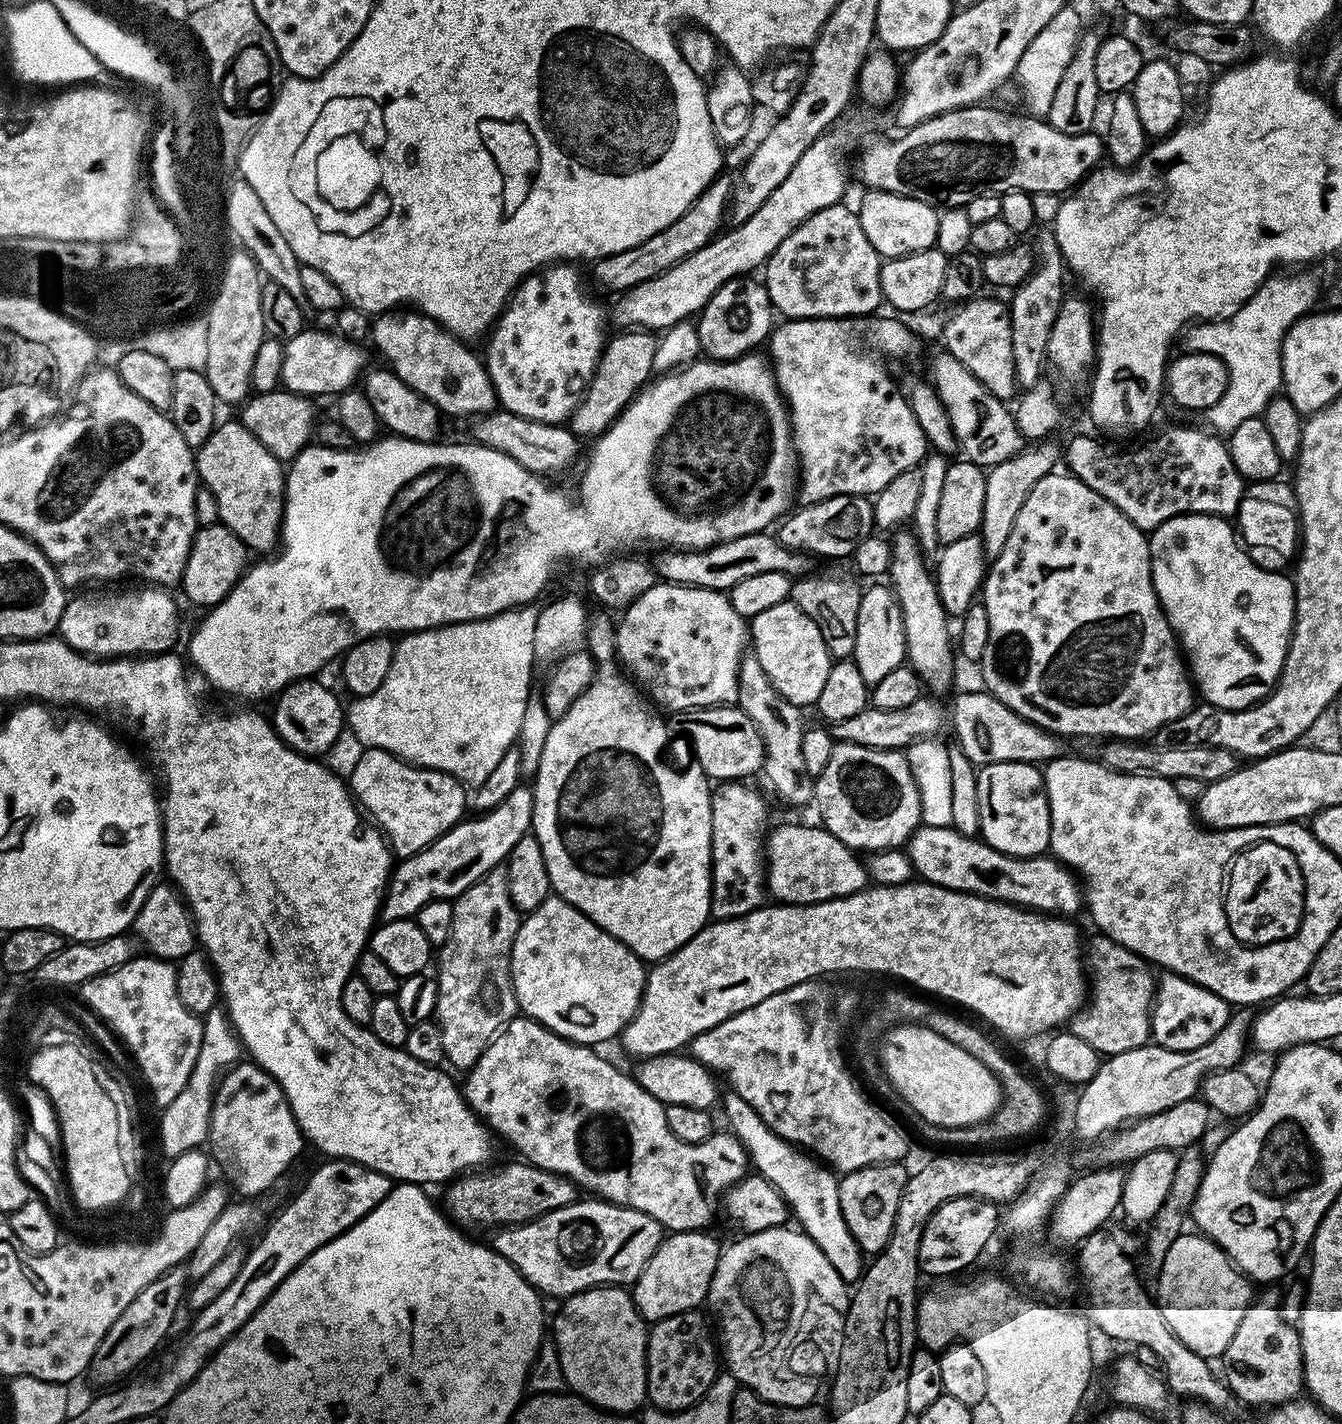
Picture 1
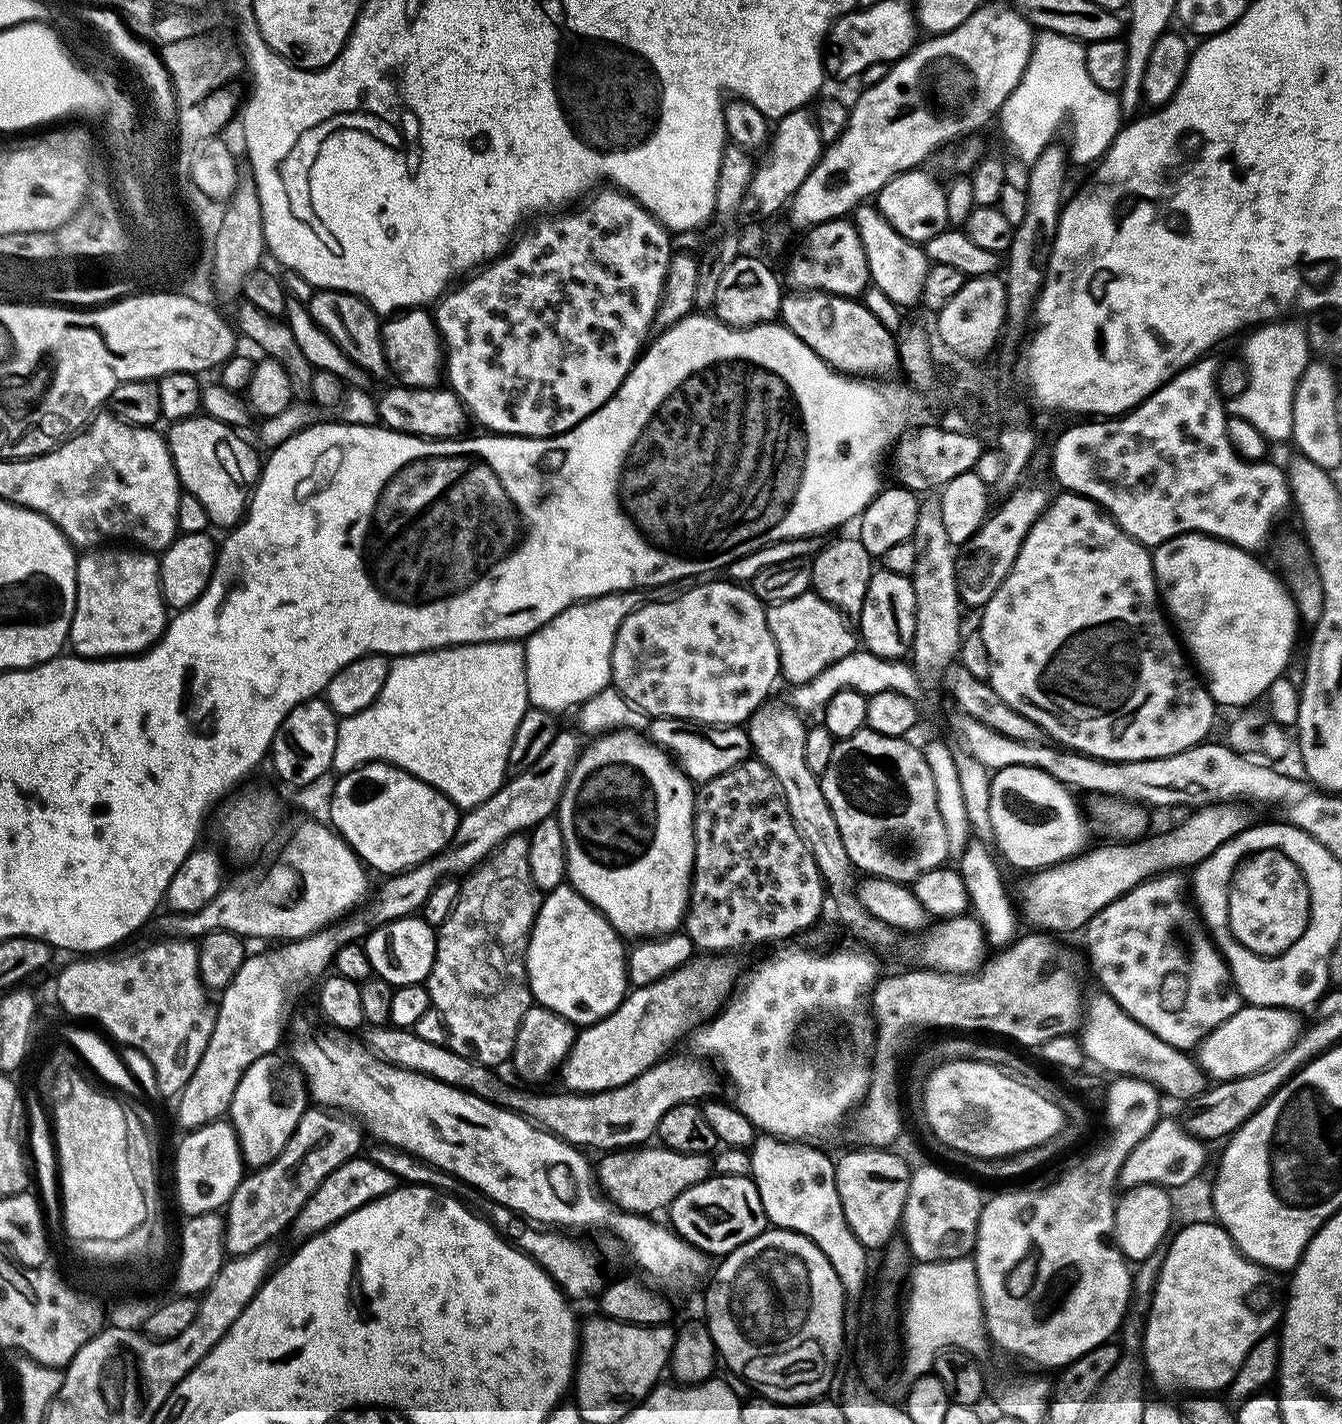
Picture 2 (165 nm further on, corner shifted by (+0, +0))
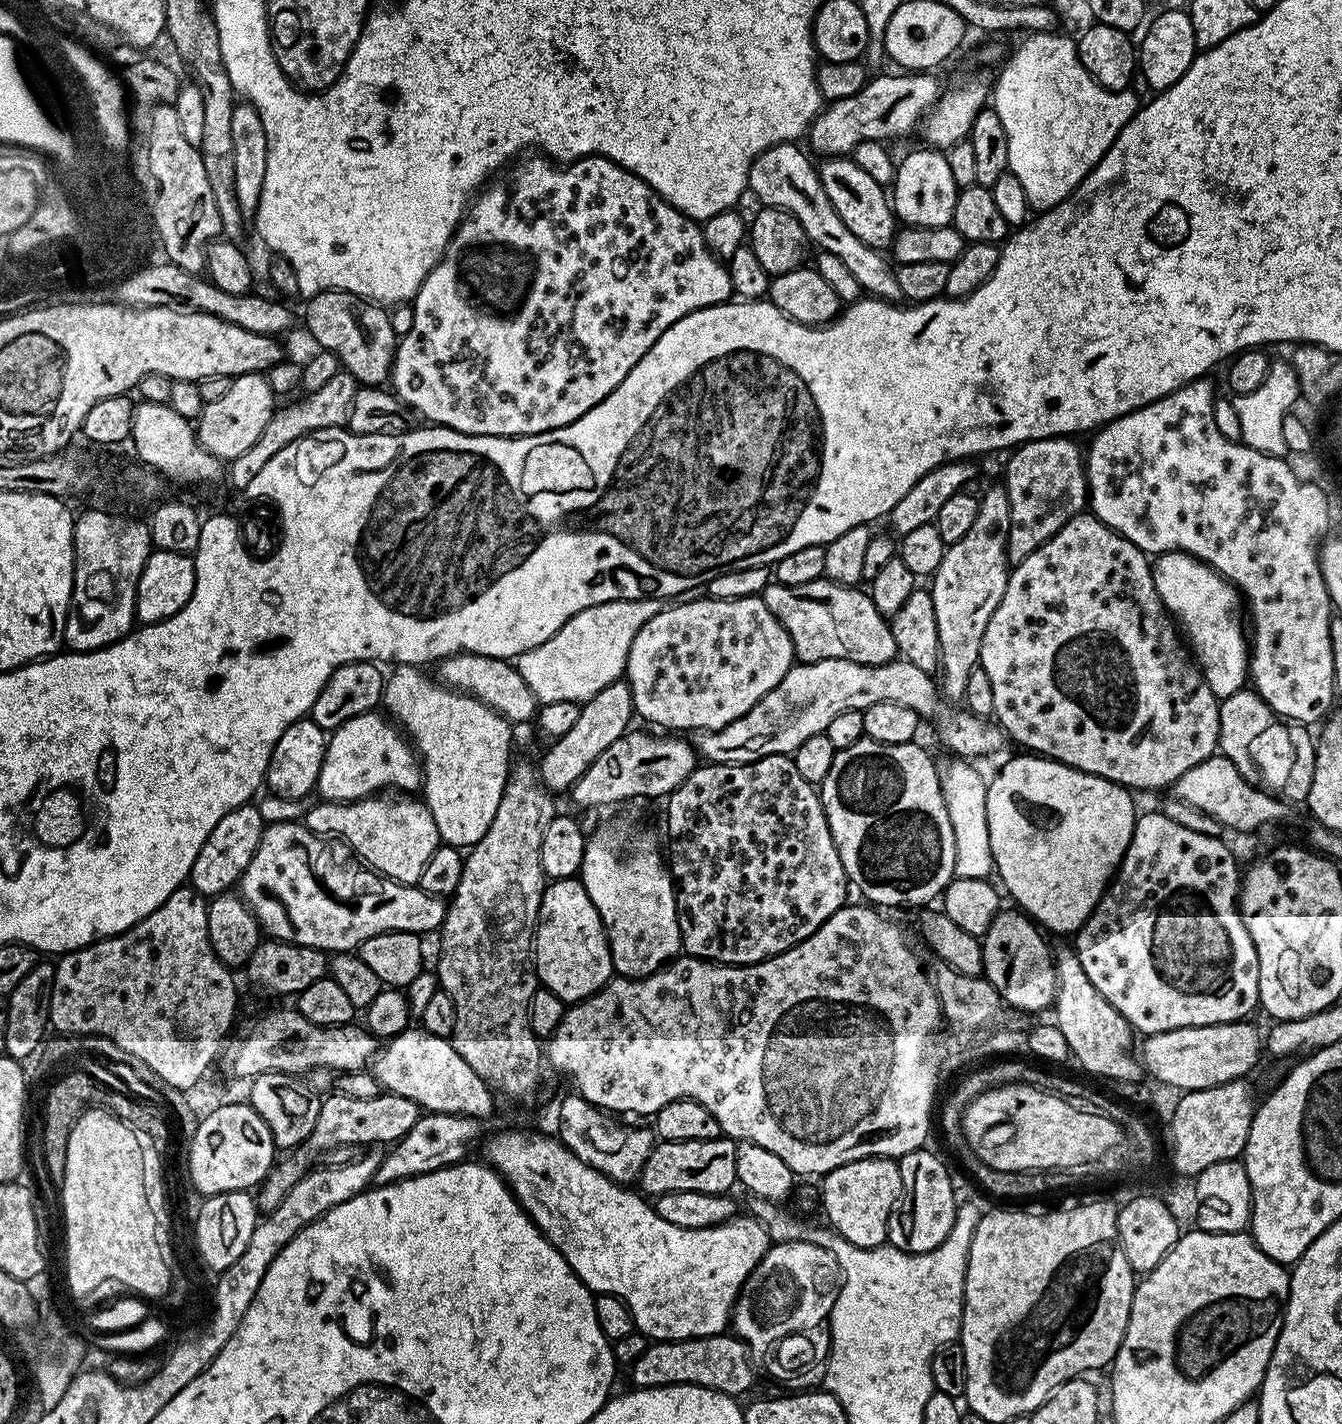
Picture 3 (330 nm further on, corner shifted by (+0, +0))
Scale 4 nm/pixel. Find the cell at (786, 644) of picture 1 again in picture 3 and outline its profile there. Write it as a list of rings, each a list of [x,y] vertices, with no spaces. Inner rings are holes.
[[[821,578],[802,586],[769,582],[762,593],[764,605],[790,634],[792,651],[801,664],[823,660],[853,660],[859,664],[885,664],[897,659],[891,623],[877,610],[867,591]]]

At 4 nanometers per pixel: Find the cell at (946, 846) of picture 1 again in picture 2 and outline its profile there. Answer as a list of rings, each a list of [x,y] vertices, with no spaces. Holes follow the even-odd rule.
[[[1236,802],[1205,804],[1192,810],[1186,822],[1173,824],[1169,832],[1157,836],[1145,835],[1131,842],[1104,842],[1101,848],[1089,847],[1078,856],[1063,860],[1049,868],[1029,871],[1020,884],[1018,908],[1023,919],[1028,919],[1033,929],[1047,933],[1079,933],[1102,906],[1110,906],[1143,880],[1166,874],[1171,870],[1186,870],[1201,864],[1218,846],[1230,842],[1238,833],[1249,827],[1247,807]]]

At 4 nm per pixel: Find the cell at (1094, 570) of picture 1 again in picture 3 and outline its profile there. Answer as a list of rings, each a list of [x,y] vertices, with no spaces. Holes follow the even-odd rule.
[[[1081,514],[1070,518],[1070,522],[1066,522],[1066,526],[1058,530],[1058,534],[1054,534],[1054,538],[1038,546],[1034,554],[1030,554],[1009,571],[1006,594],[1002,594],[1002,602],[998,602],[998,610],[994,610],[994,615],[986,625],[986,634],[982,634],[978,666],[986,670],[990,677],[990,687],[994,689],[995,723],[1004,729],[1011,743],[1013,740],[1014,743],[1021,744],[1024,747],[1021,749],[1029,753],[1059,760],[1061,764],[1068,764],[1080,772],[1101,776],[1129,790],[1141,788],[1144,792],[1156,792],[1159,788],[1171,789],[1176,780],[1182,778],[1186,770],[1190,770],[1190,766],[1198,766],[1198,762],[1210,758],[1220,743],[1220,700],[1204,681],[1181,633],[1172,632],[1171,627],[1173,628],[1170,613],[1154,586],[1152,565],[1145,552],[1113,528],[1107,528],[1094,515]]]

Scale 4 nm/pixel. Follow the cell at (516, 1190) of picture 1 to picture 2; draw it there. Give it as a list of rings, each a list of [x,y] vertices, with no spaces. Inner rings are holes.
[[[633,1146],[608,1150],[600,1161],[595,1161],[596,1182],[601,1192],[619,1211],[631,1212],[633,1216],[651,1217],[652,1212],[663,1213],[682,1194],[698,1182],[713,1175],[711,1155],[682,1154],[663,1146]]]

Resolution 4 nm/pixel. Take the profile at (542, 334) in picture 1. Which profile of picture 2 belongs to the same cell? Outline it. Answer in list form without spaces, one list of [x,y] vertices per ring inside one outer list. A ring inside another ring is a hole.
[[[604,186],[593,191],[587,199],[577,203],[571,210],[564,210],[559,214],[544,214],[533,219],[511,241],[510,247],[503,256],[489,260],[487,264],[479,270],[473,271],[467,279],[460,282],[465,282],[465,284],[457,283],[455,287],[445,292],[434,305],[436,329],[440,332],[444,346],[442,372],[446,377],[447,387],[464,404],[467,415],[473,421],[476,419],[484,427],[481,429],[492,434],[501,436],[557,436],[563,432],[569,432],[571,428],[578,426],[578,422],[582,422],[587,416],[594,414],[601,408],[622,386],[622,382],[628,377],[628,372],[636,363],[649,339],[648,330],[650,331],[653,327],[653,320],[663,297],[667,270],[674,253],[671,239],[673,240],[673,237],[668,229],[659,220],[655,220],[635,198],[620,191],[615,186]]]

